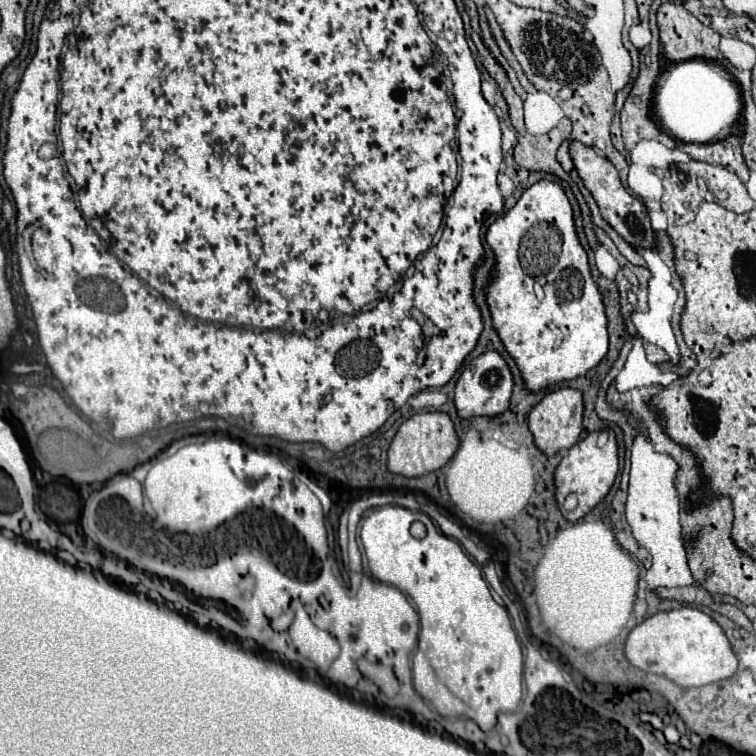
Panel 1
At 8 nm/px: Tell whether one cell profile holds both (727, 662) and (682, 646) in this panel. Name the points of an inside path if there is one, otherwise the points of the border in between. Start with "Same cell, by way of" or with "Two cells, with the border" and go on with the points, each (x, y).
Same cell, by way of (715, 658), (682, 648)

